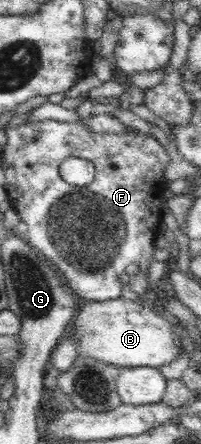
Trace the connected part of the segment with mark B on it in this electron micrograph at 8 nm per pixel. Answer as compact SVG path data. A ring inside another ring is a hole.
M112 299L104 302L81 302L79 311L75 317L74 328L76 331L72 337L79 337L81 345L76 351L76 357L88 356L96 358L104 363L113 363L121 368L125 367L160 367L166 363L172 363L179 357L183 356L182 343L179 343L179 333L177 326L166 321L160 313L149 309L149 307L130 299Z

